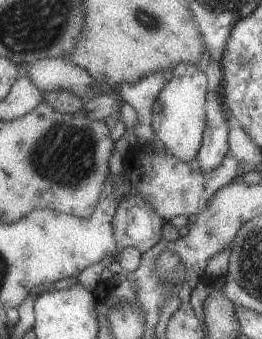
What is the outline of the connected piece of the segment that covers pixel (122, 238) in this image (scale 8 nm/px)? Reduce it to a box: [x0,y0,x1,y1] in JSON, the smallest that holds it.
[113,194,164,253]

